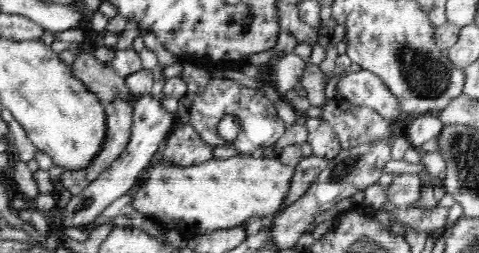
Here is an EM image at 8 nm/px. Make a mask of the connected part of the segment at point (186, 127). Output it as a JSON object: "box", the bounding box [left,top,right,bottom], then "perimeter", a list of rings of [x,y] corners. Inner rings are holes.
{"box":[163,120,215,166],"perimeter":[[[185,120],[184,124],[175,127],[166,139],[163,158],[166,164],[177,166],[198,165],[212,159],[215,147],[206,144],[192,128],[192,124]]]}

